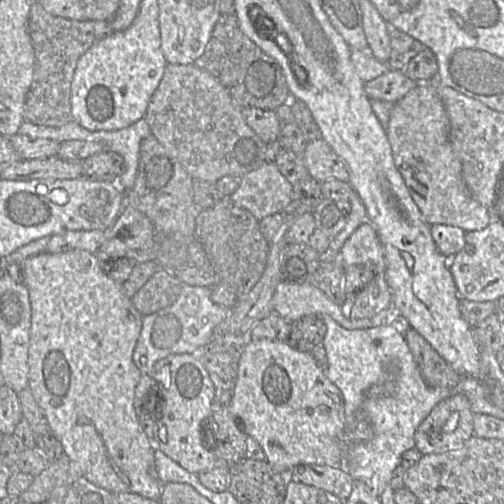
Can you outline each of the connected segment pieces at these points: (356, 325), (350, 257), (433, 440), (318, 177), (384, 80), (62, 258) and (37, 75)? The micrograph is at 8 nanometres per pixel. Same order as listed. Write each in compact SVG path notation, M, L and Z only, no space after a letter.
M280 281L273 295L273 311L288 322L295 321L306 315L327 314L332 317L339 325L347 329L367 329L377 327L383 324L397 324L400 319L395 310L383 310L378 315L369 319L350 319L348 313L350 306L348 304L339 304L333 302L315 285L299 285Z
M369 221L361 224L344 243L339 252L344 266L371 266L377 272L385 272L386 257L383 244L375 227Z
M464 394L440 401L415 432L415 447L422 455L438 454L462 446L473 435L474 413Z
M323 139L308 142L302 158L310 177L319 183L330 179L343 182L349 182L350 180L345 163Z
M389 70L365 83L364 89L370 100L396 103L417 85L418 83L408 78L403 71Z
M70 250L61 253L47 251L33 255L23 262L24 284L26 285L31 303L31 328L28 351L29 385L34 399L46 416L49 431L61 442L65 455L78 467L80 476L93 484L108 490L112 494L132 492L150 500L161 496L163 484L157 476L155 468L156 447L143 431L134 407L135 390L141 379L141 371L133 361L133 353L142 329L142 315L134 307L122 285L111 279L100 267L95 253L86 250Z
M30 4L28 34L35 52L35 70L26 96L23 117L24 121L38 126L61 127L72 118L71 85L79 58L96 42L113 33L111 21L77 21L48 13L40 4Z

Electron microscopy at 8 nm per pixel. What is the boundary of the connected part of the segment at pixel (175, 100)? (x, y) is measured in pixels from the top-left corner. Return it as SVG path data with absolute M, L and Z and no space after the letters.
M167 63L162 79L150 98L144 118L151 134L171 152L194 181L216 183L224 176L242 177L266 162L266 144L247 125L241 111L221 83L198 63Z

